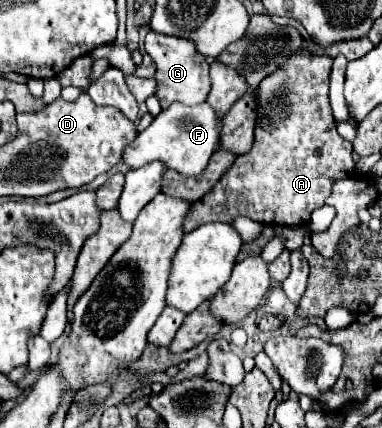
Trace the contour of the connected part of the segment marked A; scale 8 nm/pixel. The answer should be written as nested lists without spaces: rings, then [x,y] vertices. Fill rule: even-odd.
[[[299,50],[271,76],[261,80],[255,88],[257,124],[253,148],[237,156],[213,190],[189,208],[183,232],[191,232],[207,222],[231,224],[237,216],[247,216],[269,226],[309,224],[311,212],[321,208],[331,194],[333,178],[349,178],[355,168],[351,160],[351,142],[337,134],[337,122],[329,106],[331,64],[333,58],[327,54]],[[267,114],[285,116],[267,124]]]

